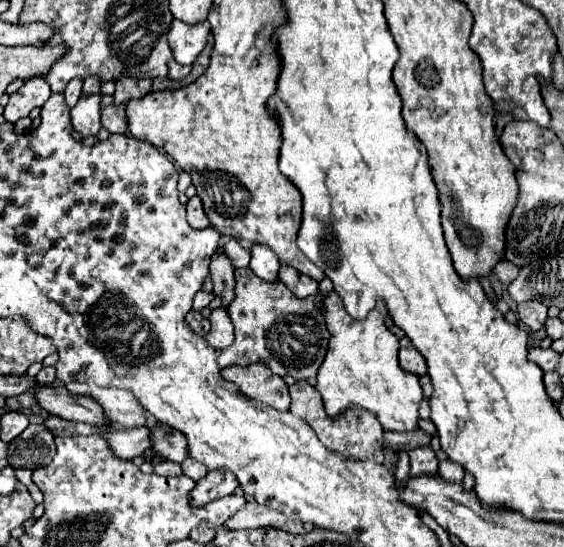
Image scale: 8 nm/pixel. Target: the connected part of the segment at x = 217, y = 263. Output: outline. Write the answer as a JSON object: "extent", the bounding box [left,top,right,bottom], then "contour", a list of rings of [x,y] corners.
{"extent":[209,245,235,307],"contour":[[[217,245],[215,249],[215,255],[211,257],[211,263],[209,263],[209,271],[211,271],[211,281],[213,281],[213,293],[221,297],[223,301],[223,307],[227,307],[233,297],[235,297],[235,269],[229,261],[229,257],[225,257],[225,253],[221,253],[221,245]]]}

